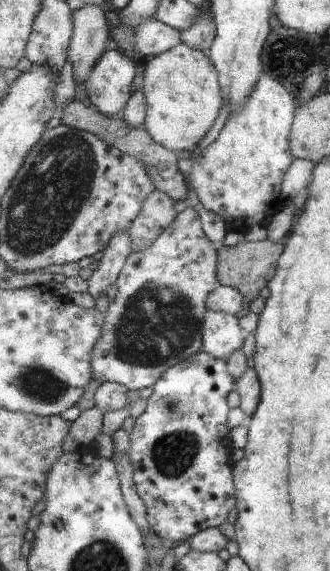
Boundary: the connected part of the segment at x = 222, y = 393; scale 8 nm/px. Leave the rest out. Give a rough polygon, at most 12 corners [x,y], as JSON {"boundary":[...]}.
{"boundary":[[227,359],[167,370],[130,434],[170,545],[238,508]]}

